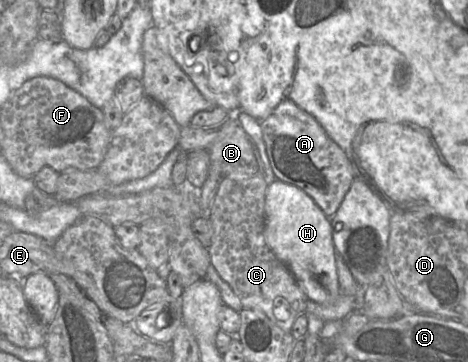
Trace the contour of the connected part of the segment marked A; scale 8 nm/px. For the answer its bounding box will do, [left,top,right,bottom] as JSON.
[258,103,355,217]

